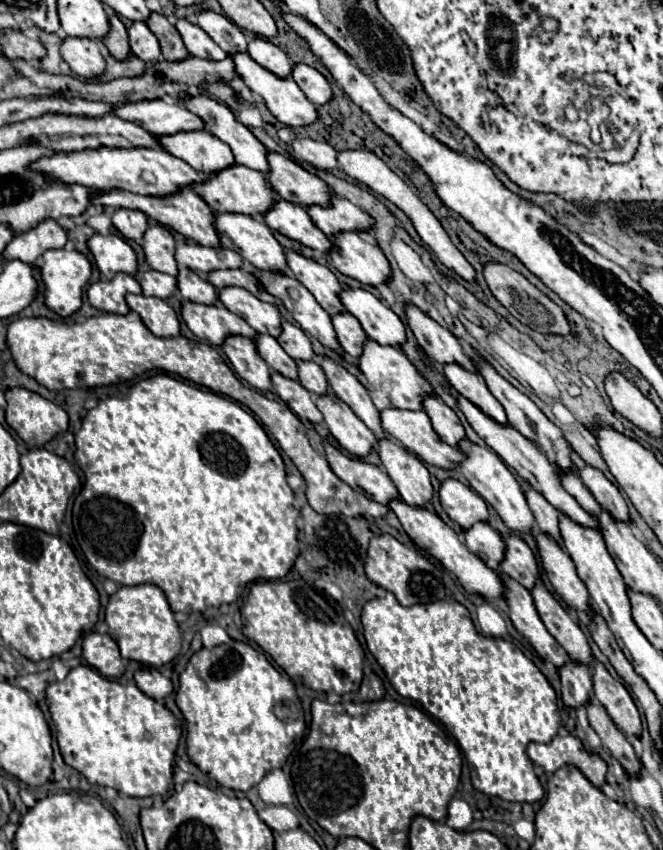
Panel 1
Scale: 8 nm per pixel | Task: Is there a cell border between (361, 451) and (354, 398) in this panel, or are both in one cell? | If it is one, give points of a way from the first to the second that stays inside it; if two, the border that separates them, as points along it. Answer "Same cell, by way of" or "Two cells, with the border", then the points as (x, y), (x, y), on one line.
Two cells, with the border (330, 393), (346, 403), (366, 424), (366, 427), (374, 432), (378, 441)

